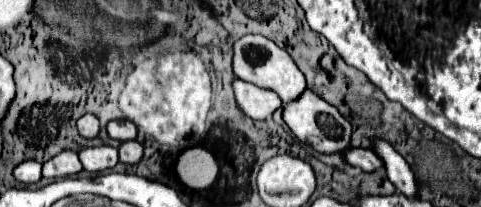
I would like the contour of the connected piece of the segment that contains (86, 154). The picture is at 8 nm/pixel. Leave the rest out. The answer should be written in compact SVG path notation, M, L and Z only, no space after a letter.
M90 146L78 152L78 158L88 172L100 172L118 164L118 150L112 146Z

